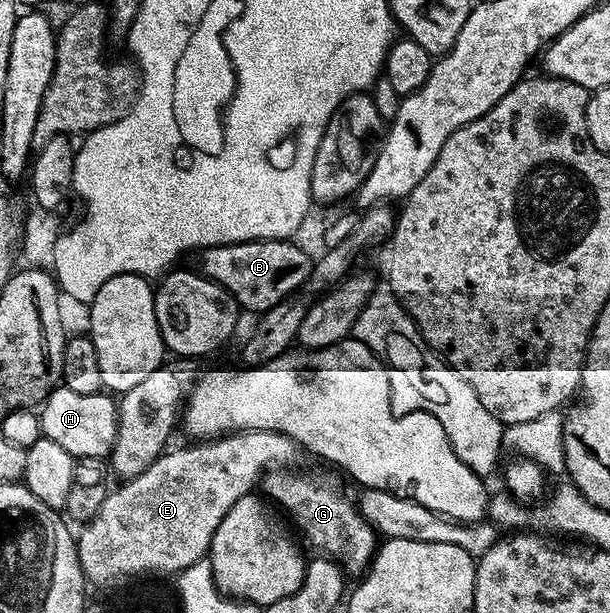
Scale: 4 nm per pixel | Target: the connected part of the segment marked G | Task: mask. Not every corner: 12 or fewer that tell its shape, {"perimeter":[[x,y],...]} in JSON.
{"perimeter":[[281,468],[262,490],[344,571],[378,535],[328,474]]}

